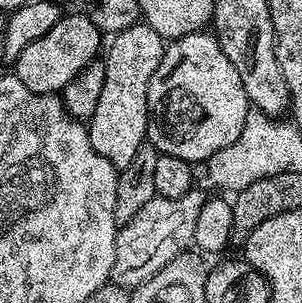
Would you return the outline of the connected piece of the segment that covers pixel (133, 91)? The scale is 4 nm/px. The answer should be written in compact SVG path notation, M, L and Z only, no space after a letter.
M139 22L128 26L128 30L117 33L114 40L104 52L104 91L100 93L100 102L88 121L90 141L102 158L108 158L112 166L122 169L136 158L136 150L147 143L146 127L148 126L148 86L156 66L160 66L166 52L164 38L152 30L152 26Z

